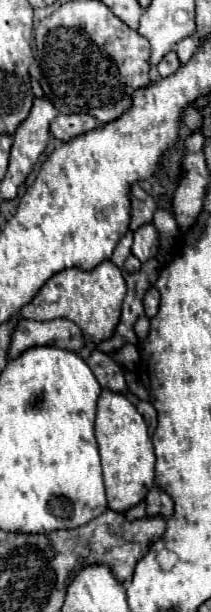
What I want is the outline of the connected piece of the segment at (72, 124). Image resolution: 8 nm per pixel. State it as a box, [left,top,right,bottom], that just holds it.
[51,114,97,140]

